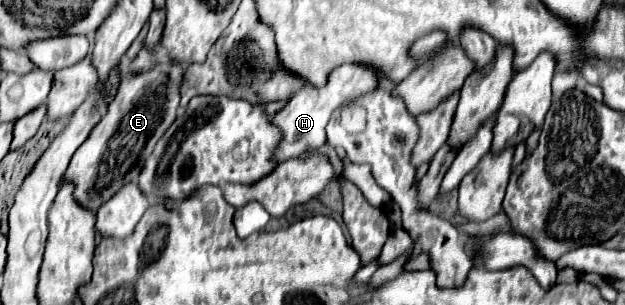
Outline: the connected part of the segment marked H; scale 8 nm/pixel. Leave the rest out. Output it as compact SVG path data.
M341 64L329 72L325 88L303 88L301 92L297 92L287 102L287 106L273 116L273 124L283 130L283 144L279 144L279 152L275 152L277 162L297 158L311 148L323 146L327 140L325 126L335 108L339 108L347 100L355 100L355 96L361 96L363 92L375 90L379 76L381 72L371 64Z

